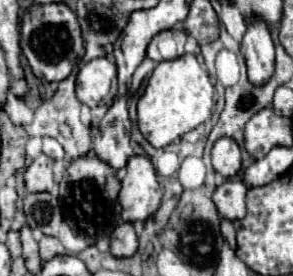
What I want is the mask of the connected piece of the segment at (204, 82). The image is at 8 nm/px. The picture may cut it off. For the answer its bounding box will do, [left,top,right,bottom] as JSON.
[137,54,215,148]

